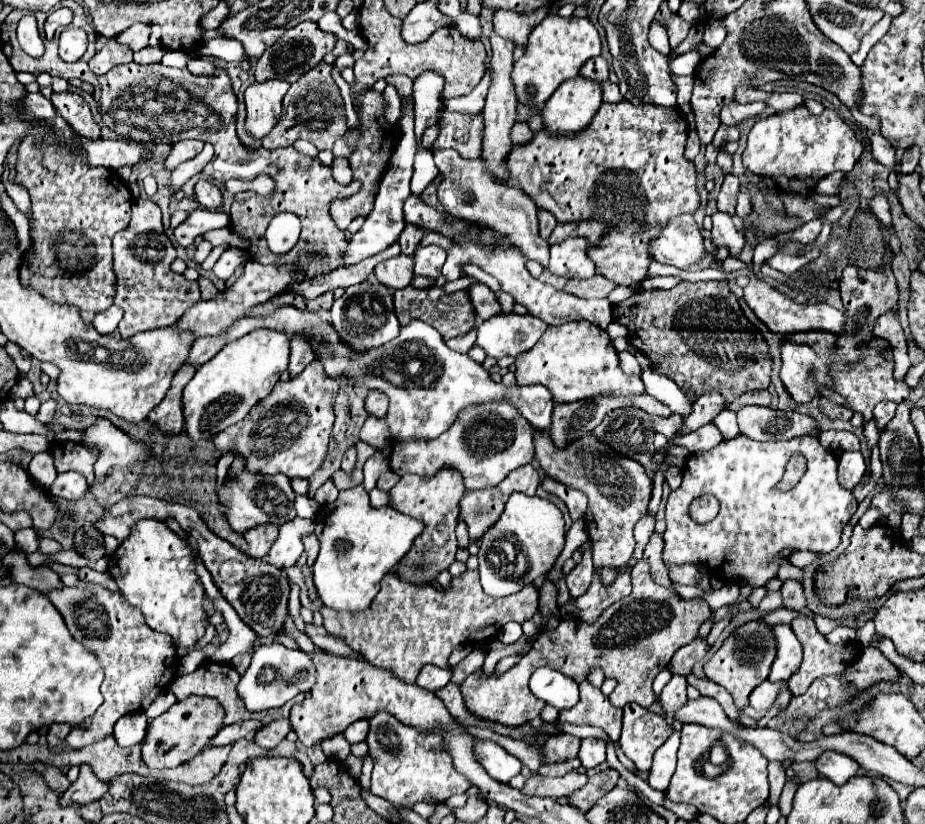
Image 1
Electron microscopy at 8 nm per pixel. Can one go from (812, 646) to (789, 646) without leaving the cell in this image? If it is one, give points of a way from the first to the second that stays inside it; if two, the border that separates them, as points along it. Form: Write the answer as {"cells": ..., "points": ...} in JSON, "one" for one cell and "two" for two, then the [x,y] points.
{"cells":"two","points":[[787,682],[791,675],[799,670],[802,663],[802,645],[799,643],[795,633],[793,633],[790,625]]}

